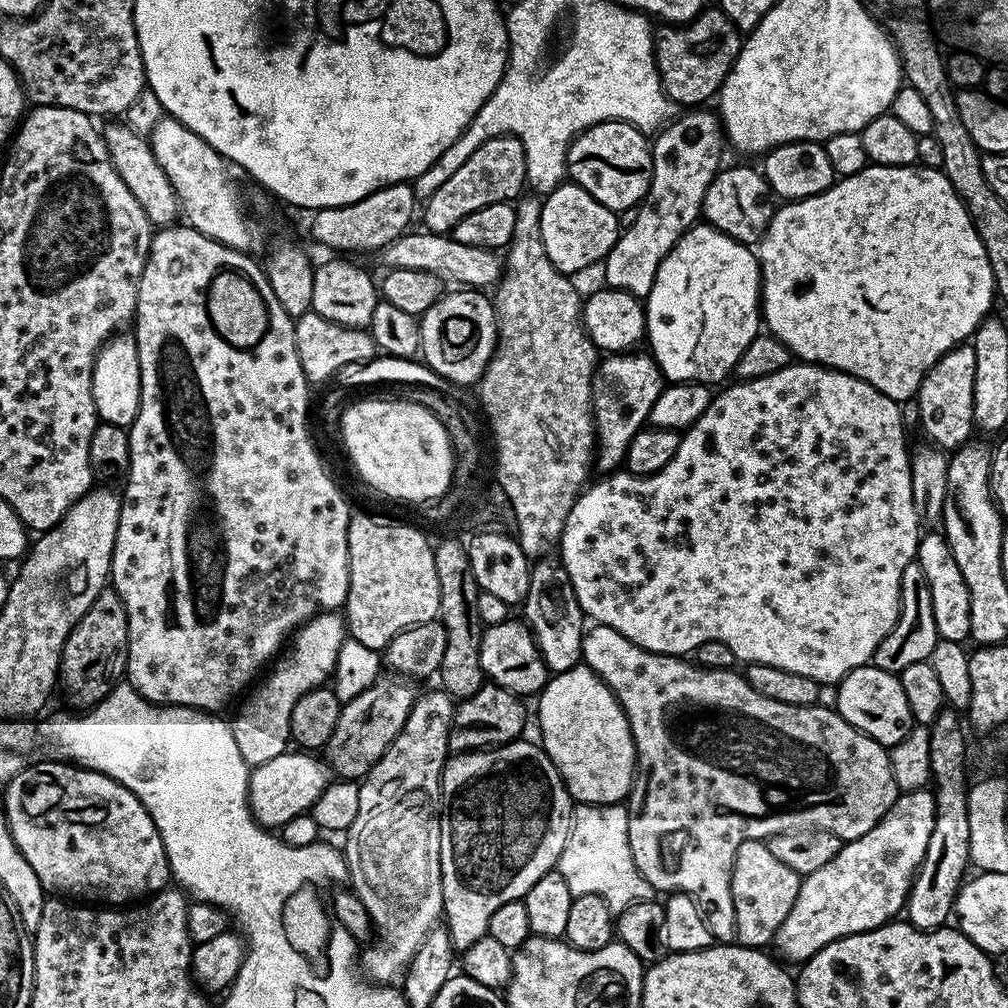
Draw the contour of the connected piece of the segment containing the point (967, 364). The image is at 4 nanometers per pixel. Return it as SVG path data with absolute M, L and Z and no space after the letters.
M961 342L922 378L914 404L920 407L920 424L931 443L941 450L955 450L973 439L974 425L974 350L971 343Z

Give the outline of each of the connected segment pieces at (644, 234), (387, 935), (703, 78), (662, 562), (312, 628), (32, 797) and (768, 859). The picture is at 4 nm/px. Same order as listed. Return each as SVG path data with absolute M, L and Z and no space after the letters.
M688 110L655 133L651 141L652 181L638 207L634 226L623 229L616 244L602 261L603 283L610 288L647 298L654 286L658 266L672 247L701 219L706 190L722 167L720 155L726 137L715 111Z
M435 691L415 697L401 732L367 776L359 781L358 815L343 837L342 855L348 864L347 883L366 908L374 936L375 932L377 936L373 948L359 953L358 964L363 975L380 986L391 985L403 977L418 946L422 946L428 931L437 927L444 911L440 869L440 774L450 755L448 735L452 729L454 701L447 692Z
M708 6L701 11L700 15L696 17L696 19L691 20L689 24L682 24L679 26L660 26L655 29L654 39L656 41L656 69L660 71L660 85L664 87L664 92L671 98L677 106L700 106L703 100L708 100L717 95L719 93L720 88L724 84L724 80L728 76L728 71L732 69L732 63L738 58L738 54L740 53L740 46L742 43L742 33L739 28L737 28L736 23L732 21L728 15L722 11L720 11L719 7L716 6Z
M793 362L787 364L782 370L774 370L770 374L760 376L757 380L735 383L730 385L725 392L719 393L717 391L713 395L709 408L681 435L680 445L674 454L674 458L670 458L670 462L666 462L666 466L662 466L660 472L655 472L649 476L634 476L627 470L617 470L607 478L600 478L604 480L598 481L597 484L595 482L589 483L577 496L574 506L566 518L566 526L562 530L558 545L559 559L562 561L565 570L568 571L568 577L574 586L574 594L578 598L580 609L584 611L585 617L591 618L595 623L605 624L614 630L618 630L618 634L622 634L630 642L642 646L648 652L657 652L663 656L687 657L689 654L695 653L696 648L702 646L702 642L707 640L726 642L726 646L730 646L730 650L734 650L737 661L743 662L745 665L778 666L778 670L790 670L790 674L802 674L802 678L810 678L821 686L827 686L827 684L832 684L831 686L839 685L846 674L850 674L856 668L865 667L871 661L873 654L878 650L878 646L886 638L886 634L890 634L890 630L896 625L896 620L900 616L902 574L906 570L906 566L916 560L916 549L920 547L922 523L919 515L915 512L914 494L911 493L910 470L912 469L912 461L910 459L910 447L908 448L907 442L904 441L904 416L900 413L901 405L886 394L874 390L874 386L870 386L850 374L840 372L837 368L823 368L821 364Z
M339 611L319 612L311 616L291 637L288 657L277 659L276 669L243 697L244 705L237 710L236 717L231 717L230 727L234 742L238 742L238 754L242 754L249 766L270 762L270 758L278 758L278 754L289 751L292 735L290 714L294 710L294 702L298 702L302 694L321 687L327 681L324 679L335 673L338 650L342 650L345 639L346 620Z
M32 762L28 768L22 770L20 776L14 777L2 788L2 794L4 794L2 810L8 815L10 834L18 846L22 858L26 858L26 862L30 862L30 867L34 869L34 874L38 874L38 882L42 882L45 893L68 894L64 892L77 892L81 896L77 897L84 902L103 902L108 906L128 906L133 902L143 901L149 894L162 892L169 887L168 855L162 846L162 838L158 834L146 806L142 806L140 799L130 790L126 790L126 786L114 782L114 778L110 778L101 772L91 772L88 768L81 768L71 762Z
M765 841L742 842L736 851L730 878L736 923L735 943L744 948L758 949L771 945L775 941L778 926L782 926L786 914L790 914L790 906L794 906L798 898L801 879L801 873L786 866L786 862L778 862L778 858L770 854Z

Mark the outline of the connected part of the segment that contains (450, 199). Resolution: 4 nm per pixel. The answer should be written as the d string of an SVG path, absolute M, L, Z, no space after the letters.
M518 137L490 138L490 142L482 142L482 146L478 146L478 150L470 154L469 160L423 201L423 227L430 232L451 233L454 225L462 222L466 214L474 214L474 210L482 210L482 206L515 201L525 191L527 178L526 154Z

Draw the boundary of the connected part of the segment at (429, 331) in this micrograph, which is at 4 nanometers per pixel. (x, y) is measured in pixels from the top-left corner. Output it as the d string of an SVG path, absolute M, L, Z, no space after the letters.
M452 290L419 317L420 352L424 360L440 376L456 384L475 385L483 376L496 352L498 329L493 301L480 290Z

